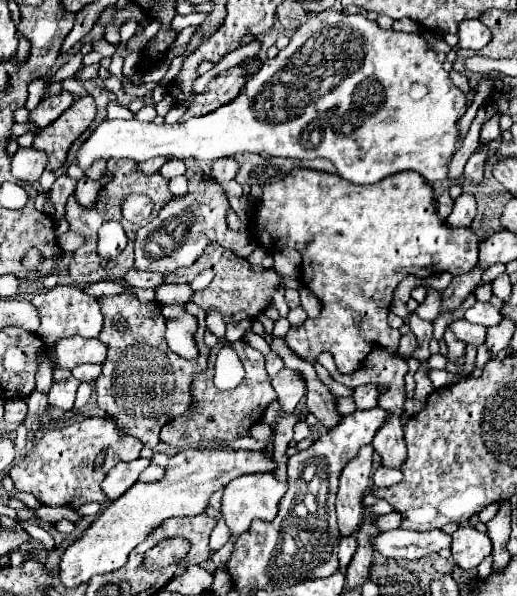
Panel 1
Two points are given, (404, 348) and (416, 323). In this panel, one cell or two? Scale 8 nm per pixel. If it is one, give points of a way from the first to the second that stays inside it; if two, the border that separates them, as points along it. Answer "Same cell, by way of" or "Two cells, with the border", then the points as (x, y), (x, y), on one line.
Two cells, with the border (410, 332), (413, 332), (415, 334), (415, 337), (418, 339), (418, 349), (412, 357)

